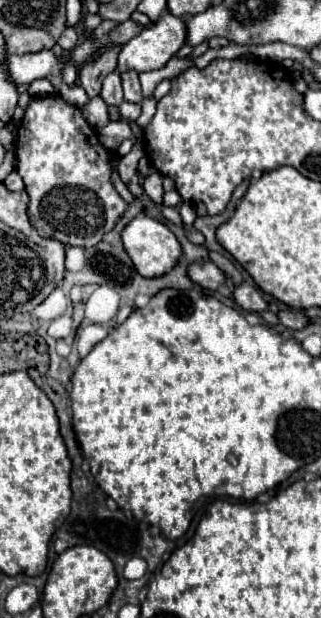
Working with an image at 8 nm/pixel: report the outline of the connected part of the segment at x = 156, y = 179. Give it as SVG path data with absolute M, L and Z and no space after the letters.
M158 171L150 173L144 181L144 191L146 195L156 203L156 205L162 205L162 195L164 195L164 189L162 189L162 175Z

